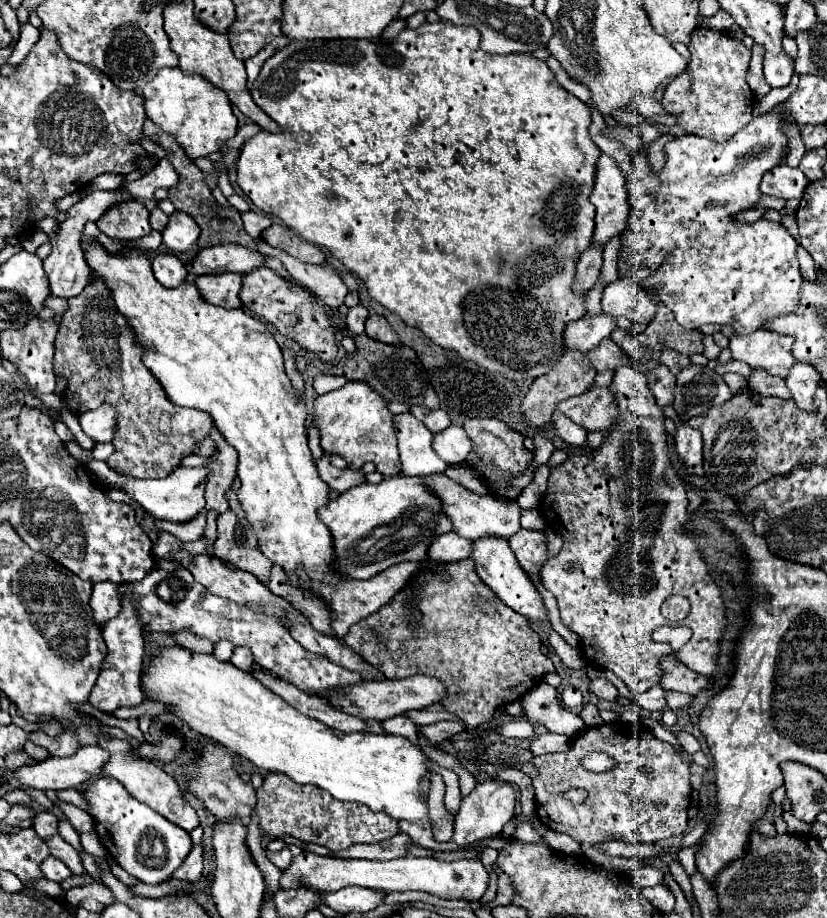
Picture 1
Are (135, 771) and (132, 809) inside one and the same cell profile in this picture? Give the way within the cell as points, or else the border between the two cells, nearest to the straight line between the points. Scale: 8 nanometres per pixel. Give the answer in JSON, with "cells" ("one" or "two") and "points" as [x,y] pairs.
{"cells":"two","points":[[107,777],[117,779],[125,786],[126,791],[129,791],[129,794],[134,799],[147,804],[147,806],[150,806],[155,812],[160,814]]}

